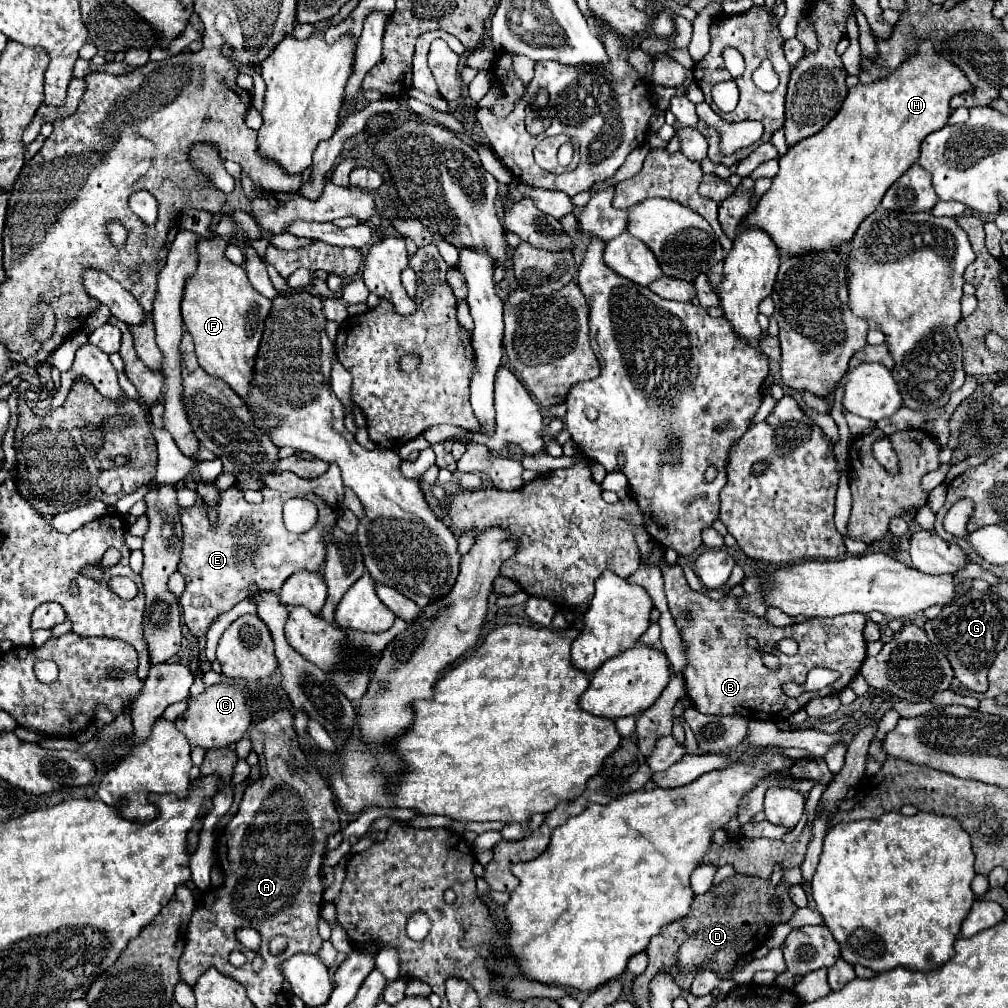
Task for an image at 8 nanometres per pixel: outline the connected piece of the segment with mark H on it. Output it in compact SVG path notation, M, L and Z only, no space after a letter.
M923 41L895 71L867 85L849 89L843 107L815 137L807 137L791 147L779 159L779 173L771 181L771 189L759 199L757 207L743 225L759 227L771 235L781 253L799 255L801 251L833 249L851 241L861 221L881 203L885 191L919 159L921 141L947 125L953 109L949 101L955 95L971 93L971 83L955 63L945 59L931 41Z

